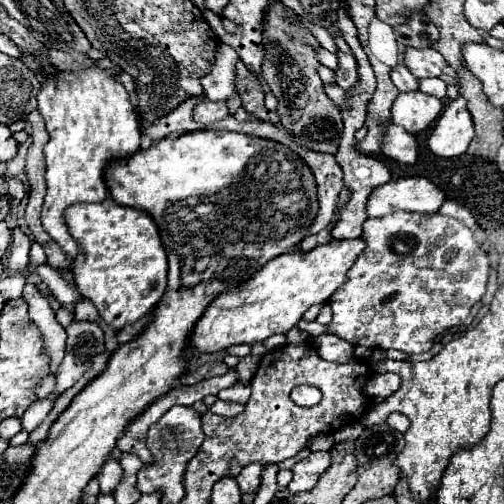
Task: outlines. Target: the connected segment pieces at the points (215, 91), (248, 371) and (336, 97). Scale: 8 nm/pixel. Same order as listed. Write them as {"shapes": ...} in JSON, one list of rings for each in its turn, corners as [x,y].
{"shapes":[[[[223,43],[217,45],[215,63],[209,75],[205,75],[201,81],[207,99],[227,101],[237,95],[235,65],[238,59],[237,52],[231,46]]],[[[247,355],[247,357],[243,357],[243,359],[239,361],[239,365],[235,367],[235,371],[237,371],[237,383],[247,385],[247,383],[251,381],[251,377],[255,375],[257,365],[259,365],[259,359],[257,359],[255,355]]],[[[325,85],[325,91],[327,91],[327,95],[337,103],[337,107],[339,107],[339,109],[343,109],[343,105],[347,103],[345,91],[343,91],[339,85]]]]}

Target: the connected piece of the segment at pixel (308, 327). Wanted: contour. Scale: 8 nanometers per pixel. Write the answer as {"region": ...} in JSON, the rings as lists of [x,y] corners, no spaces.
{"region":[[[299,321],[299,329],[303,329],[303,331],[307,331],[311,337],[321,337],[321,335],[325,335],[327,333],[327,327],[325,325],[321,325],[321,323],[317,323],[317,321],[311,321],[311,323],[307,323],[307,321]]]}

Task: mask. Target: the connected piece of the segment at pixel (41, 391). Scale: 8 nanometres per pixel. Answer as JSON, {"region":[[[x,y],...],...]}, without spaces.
{"region":[[[49,374],[43,381],[41,381],[35,388],[35,393],[38,398],[46,398],[50,396],[55,388],[56,378]]]}

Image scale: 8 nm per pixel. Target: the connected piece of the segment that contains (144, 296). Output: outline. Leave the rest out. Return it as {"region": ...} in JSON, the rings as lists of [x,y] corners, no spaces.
{"region":[[[113,199],[103,203],[75,203],[65,211],[69,233],[79,243],[75,283],[91,299],[105,325],[115,331],[145,317],[163,297],[167,287],[167,257],[153,219],[137,209],[121,207]]]}

